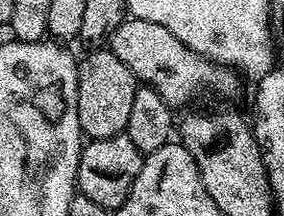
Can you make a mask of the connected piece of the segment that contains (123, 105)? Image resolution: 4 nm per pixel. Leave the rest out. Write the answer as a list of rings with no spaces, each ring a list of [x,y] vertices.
[[[93,48],[88,53],[77,64],[77,111],[81,132],[89,140],[110,138],[125,130],[139,83],[131,68],[108,48]]]

